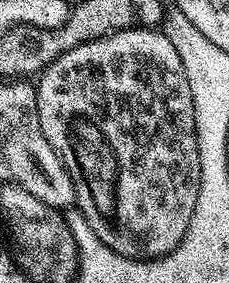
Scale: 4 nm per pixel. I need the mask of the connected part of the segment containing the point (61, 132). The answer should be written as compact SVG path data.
M132 29L115 31L112 35L101 36L87 44L69 49L47 67L38 76L39 83L35 87L37 97L37 117L41 121L41 133L45 133L45 141L53 145L53 149L61 157L75 190L74 206L83 214L83 219L97 233L97 237L113 253L124 255L129 259L159 259L162 255L170 255L175 246L185 237L185 229L189 229L189 221L197 209L197 193L201 189L201 161L197 149L197 129L193 113L193 93L189 89L189 81L185 77L185 65L181 65L181 57L177 49L173 49L173 41L157 29Z

